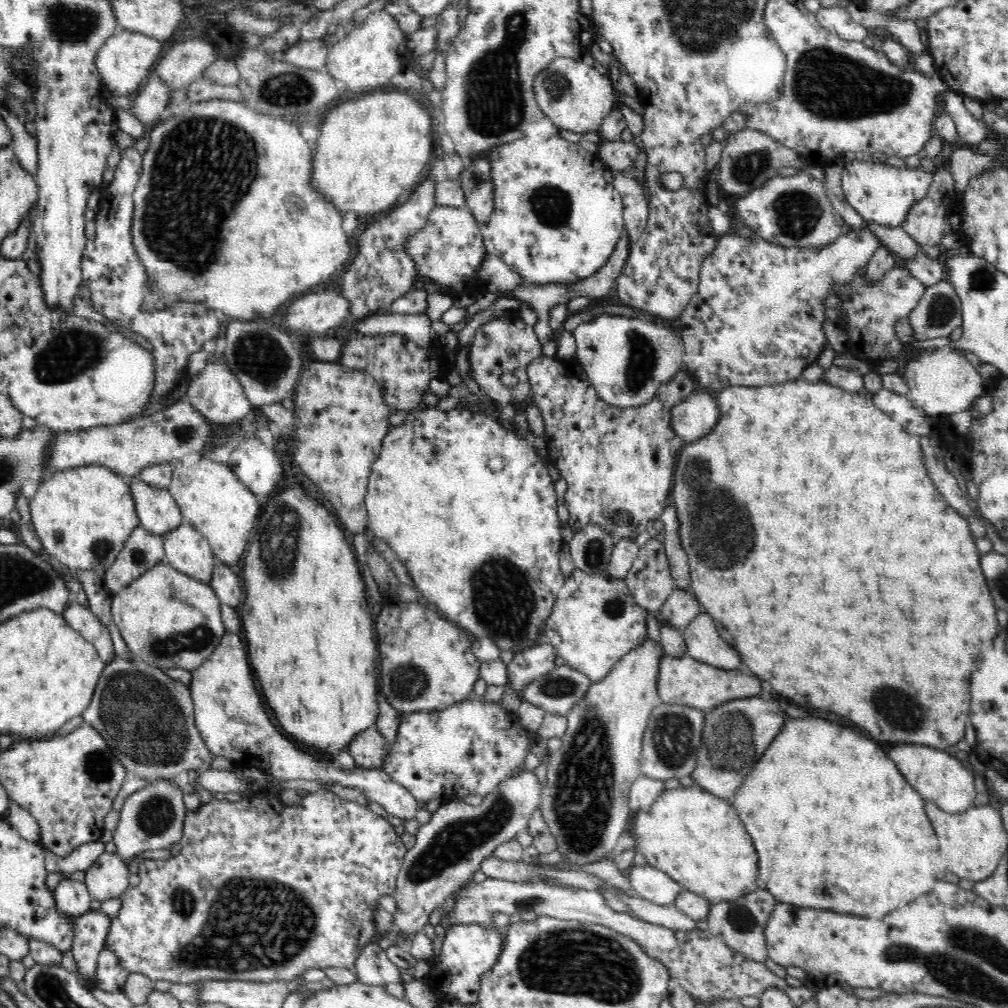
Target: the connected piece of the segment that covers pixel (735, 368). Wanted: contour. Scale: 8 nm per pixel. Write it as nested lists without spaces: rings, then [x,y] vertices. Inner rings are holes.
[[[870,228],[851,229],[848,234],[839,236],[832,244],[824,248],[812,247],[784,247],[782,245],[772,244],[758,236],[751,239],[744,239],[738,233],[728,232],[717,239],[716,248],[710,256],[704,258],[704,262],[700,264],[700,279],[698,292],[690,300],[690,304],[681,312],[680,318],[681,341],[684,345],[684,352],[682,362],[684,369],[695,379],[695,382],[702,388],[708,390],[716,390],[719,392],[722,388],[732,386],[760,386],[760,385],[777,385],[785,383],[786,381],[798,380],[802,374],[802,370],[812,364],[816,363],[820,352],[824,350],[826,344],[826,334],[822,329],[822,324],[826,322],[826,313],[824,313],[824,303],[822,300],[828,296],[828,285],[832,285],[836,281],[838,285],[844,285],[845,281],[852,281],[856,276],[856,272],[860,268],[864,268],[868,264],[868,260],[874,256],[874,252],[878,250],[882,244],[878,236],[871,231]]]

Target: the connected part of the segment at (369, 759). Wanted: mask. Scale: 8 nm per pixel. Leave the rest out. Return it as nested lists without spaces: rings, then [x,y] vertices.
[[[370,726],[355,736],[349,744],[349,750],[358,767],[382,769],[383,762],[388,756],[387,744],[388,741],[382,733]]]

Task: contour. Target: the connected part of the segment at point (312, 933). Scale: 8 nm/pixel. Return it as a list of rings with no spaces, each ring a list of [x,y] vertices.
[[[268,790],[244,796],[237,802],[228,799],[214,799],[201,803],[184,818],[180,852],[167,860],[145,859],[133,869],[139,876],[139,884],[128,886],[121,896],[121,909],[116,918],[111,919],[104,945],[116,953],[121,964],[132,974],[144,974],[154,983],[167,980],[174,984],[198,983],[201,980],[256,980],[270,983],[271,980],[293,980],[302,976],[310,968],[344,968],[355,972],[360,952],[374,941],[374,914],[382,896],[394,897],[394,882],[400,872],[406,847],[394,826],[384,817],[376,815],[368,806],[344,800],[332,791],[308,793],[293,805],[284,803],[282,797]]]

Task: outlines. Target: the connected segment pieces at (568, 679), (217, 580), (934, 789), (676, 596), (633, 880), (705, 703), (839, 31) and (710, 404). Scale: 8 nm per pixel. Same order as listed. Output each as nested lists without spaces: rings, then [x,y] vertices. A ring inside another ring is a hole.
[[[559,665],[546,676],[529,681],[517,690],[520,700],[530,702],[548,714],[565,716],[578,700],[584,698],[593,682],[568,665]]]
[[[229,565],[216,566],[212,578],[208,583],[221,604],[226,604],[236,609],[244,598],[244,590],[240,586],[238,574],[230,569]]]
[[[908,744],[894,748],[889,757],[926,802],[934,802],[942,810],[950,813],[962,812],[974,806],[974,774],[971,768],[968,769],[955,756],[950,756],[938,748]]]
[[[674,588],[657,615],[657,622],[667,622],[682,632],[700,614],[700,604],[692,591]]]
[[[633,864],[628,872],[628,880],[635,894],[654,904],[672,905],[682,890],[682,886],[665,872],[648,864]]]
[[[665,652],[660,655],[657,689],[660,702],[688,705],[704,712],[708,712],[722,703],[738,700],[738,698],[758,696],[762,692],[760,680],[756,676],[748,676],[740,670],[719,669],[701,663],[688,654],[683,657],[672,657]]]
[[[841,6],[821,7],[815,14],[817,22],[843,40],[863,42],[869,31],[857,24],[848,10]]]
[[[708,392],[690,394],[680,404],[672,406],[672,430],[684,443],[692,443],[706,436],[719,419],[717,402]]]

